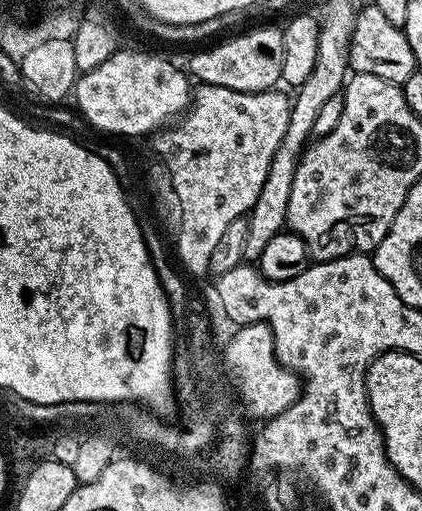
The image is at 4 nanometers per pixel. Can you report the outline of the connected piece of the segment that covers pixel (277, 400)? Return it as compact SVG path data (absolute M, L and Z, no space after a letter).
M246 323L238 326L223 351L223 367L233 378L233 387L245 406L246 416L254 415L260 421L274 419L301 396L302 380L277 359L273 334L267 323Z

